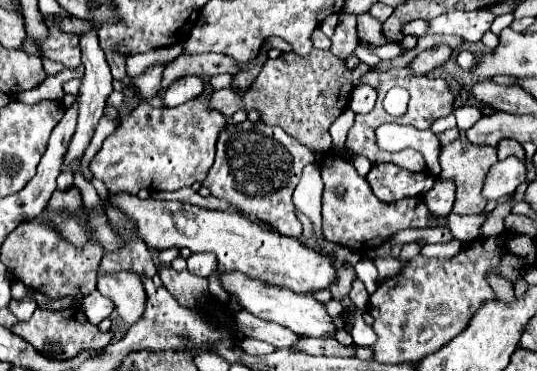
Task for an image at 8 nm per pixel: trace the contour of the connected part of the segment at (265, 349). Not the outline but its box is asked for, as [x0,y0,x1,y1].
[246,339,276,355]

